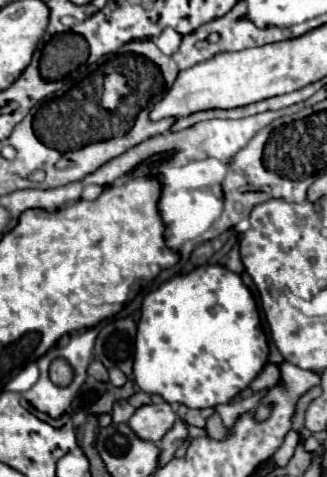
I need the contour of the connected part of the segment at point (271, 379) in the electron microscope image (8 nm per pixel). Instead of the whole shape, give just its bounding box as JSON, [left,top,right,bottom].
[251,364,281,392]

